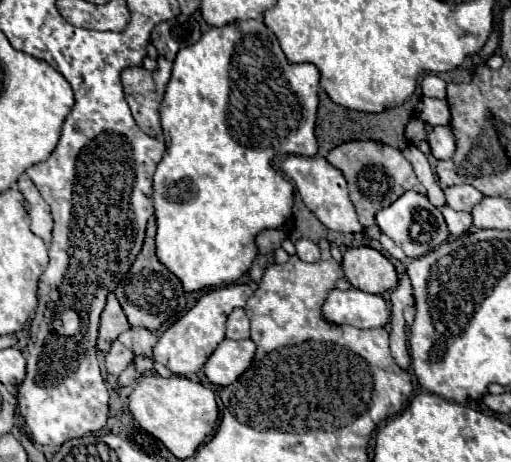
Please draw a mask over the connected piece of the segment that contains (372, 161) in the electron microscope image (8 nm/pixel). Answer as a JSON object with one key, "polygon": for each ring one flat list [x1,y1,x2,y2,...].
{"polygon":[[352,140,346,144,336,146,326,160,340,168,342,174,346,176,346,182,350,186,350,198,356,206,358,212,358,220,364,228,374,224,374,216,378,210,390,206,396,198,400,198,400,194,408,192,408,190,416,190,418,194,426,194,426,188,420,184,420,180,416,178,416,172,412,168,412,164,402,156,400,150,374,142,374,140]]}

